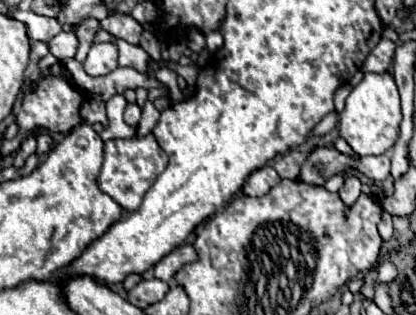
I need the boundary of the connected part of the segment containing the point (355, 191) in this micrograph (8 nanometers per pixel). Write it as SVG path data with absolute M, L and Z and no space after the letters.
M345 175L345 183L339 189L339 197L345 203L355 203L355 199L359 197L359 193L361 193L361 181L355 175Z

